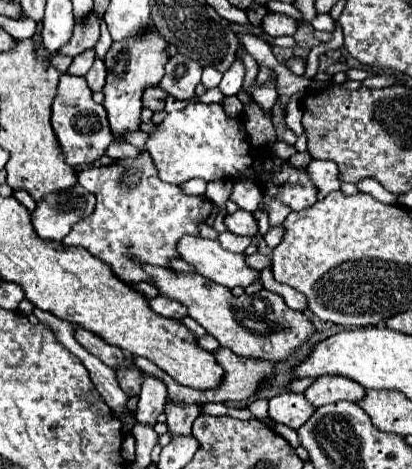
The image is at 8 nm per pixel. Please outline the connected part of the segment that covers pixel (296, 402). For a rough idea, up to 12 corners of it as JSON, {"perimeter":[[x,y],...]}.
{"perimeter":[[302,393],[270,399],[268,415],[294,431],[316,407]]}

